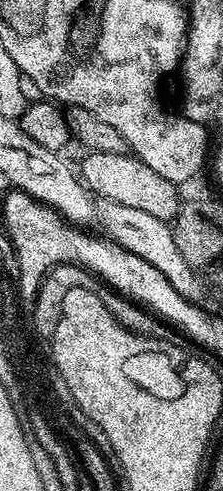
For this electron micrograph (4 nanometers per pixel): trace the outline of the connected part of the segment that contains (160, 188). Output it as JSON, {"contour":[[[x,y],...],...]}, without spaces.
{"contour":[[[92,151],[85,157],[87,159],[82,163],[82,171],[80,167],[80,178],[99,200],[128,205],[132,209],[152,213],[152,217],[160,217],[167,221],[173,220],[178,213],[180,198],[178,199],[179,188],[176,184],[160,177],[160,173],[148,169],[148,165],[144,165],[144,161],[135,159],[133,154]]]}

